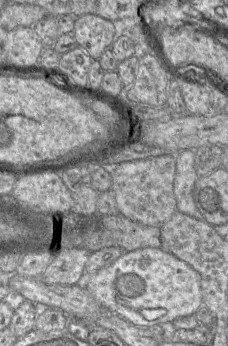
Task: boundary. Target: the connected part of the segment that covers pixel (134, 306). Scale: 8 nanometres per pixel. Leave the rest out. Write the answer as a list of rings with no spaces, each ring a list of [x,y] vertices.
[[[142,248],[124,253],[111,265],[100,269],[93,275],[86,275],[77,284],[110,312],[117,314],[137,327],[151,328],[162,323],[173,322],[175,319],[194,315],[203,305],[201,278],[186,262],[178,259],[161,248]]]

